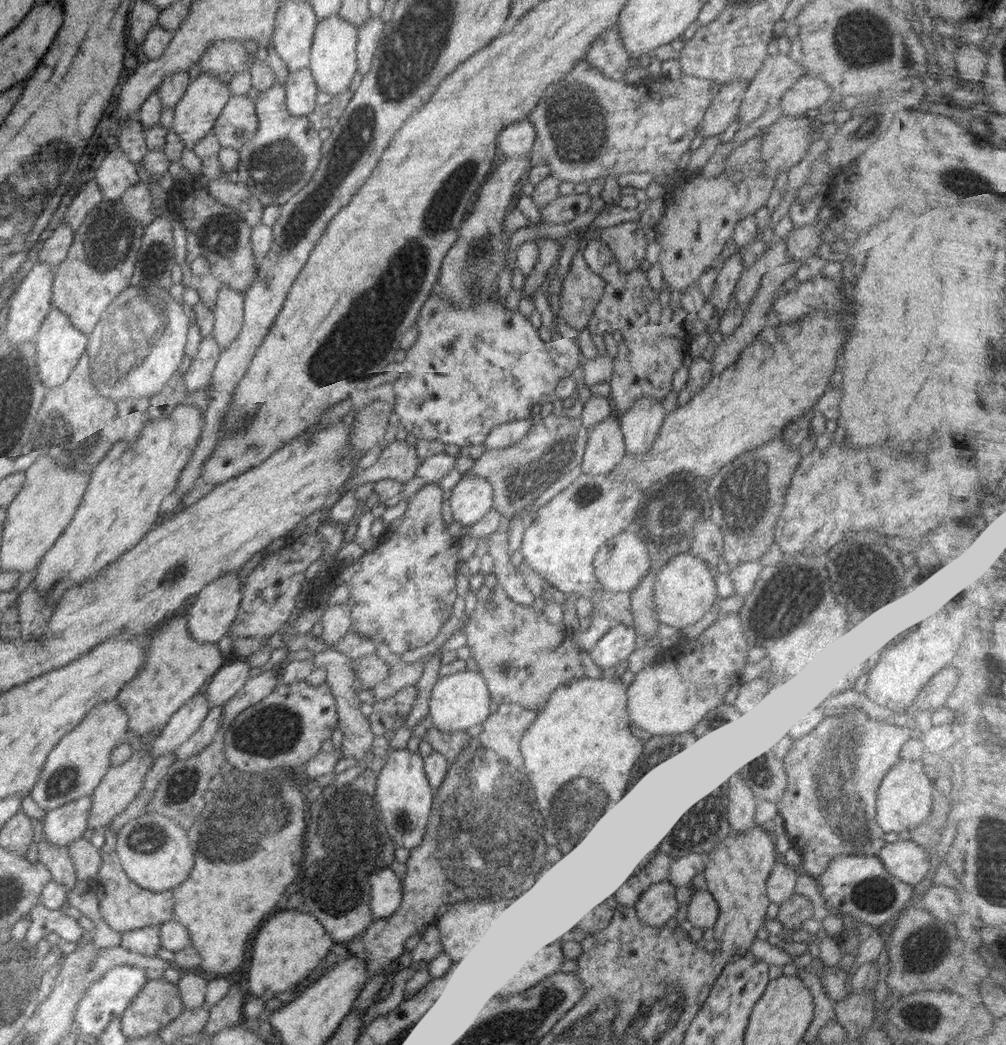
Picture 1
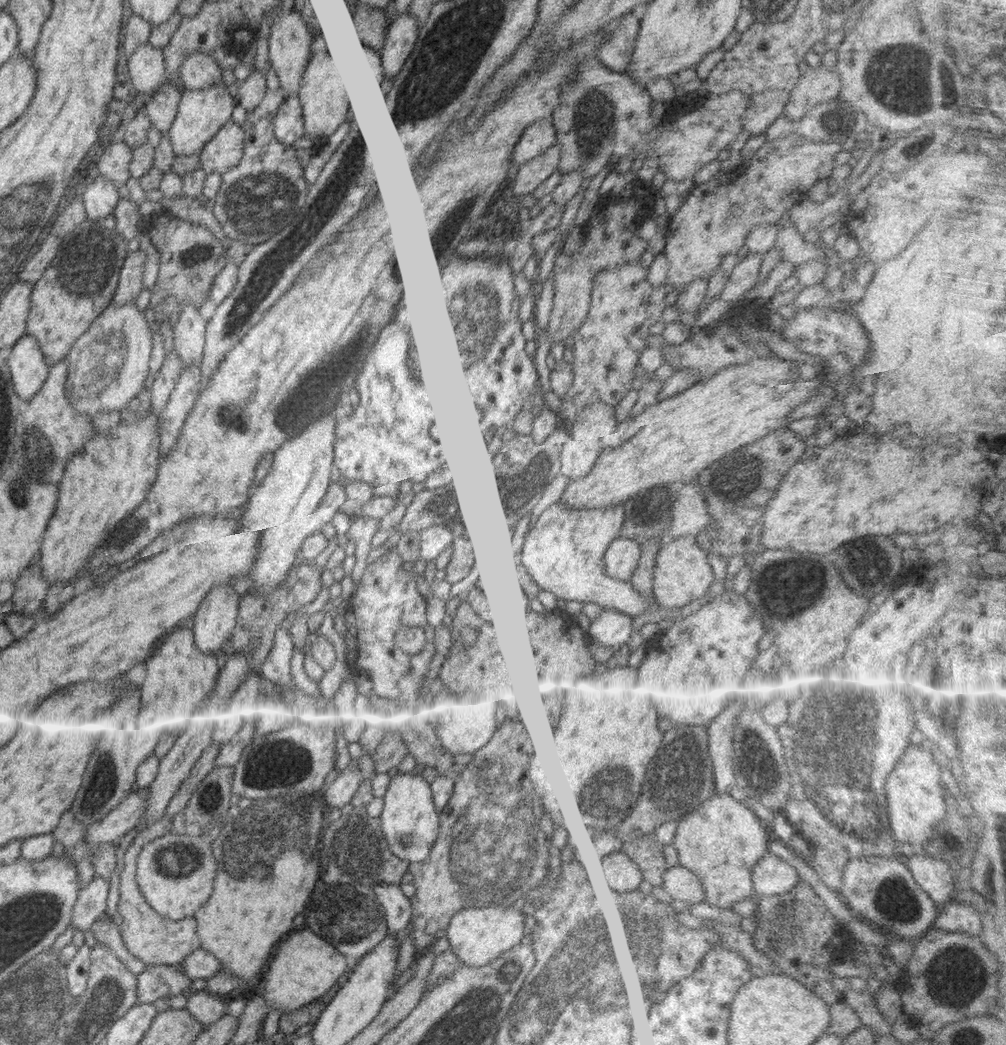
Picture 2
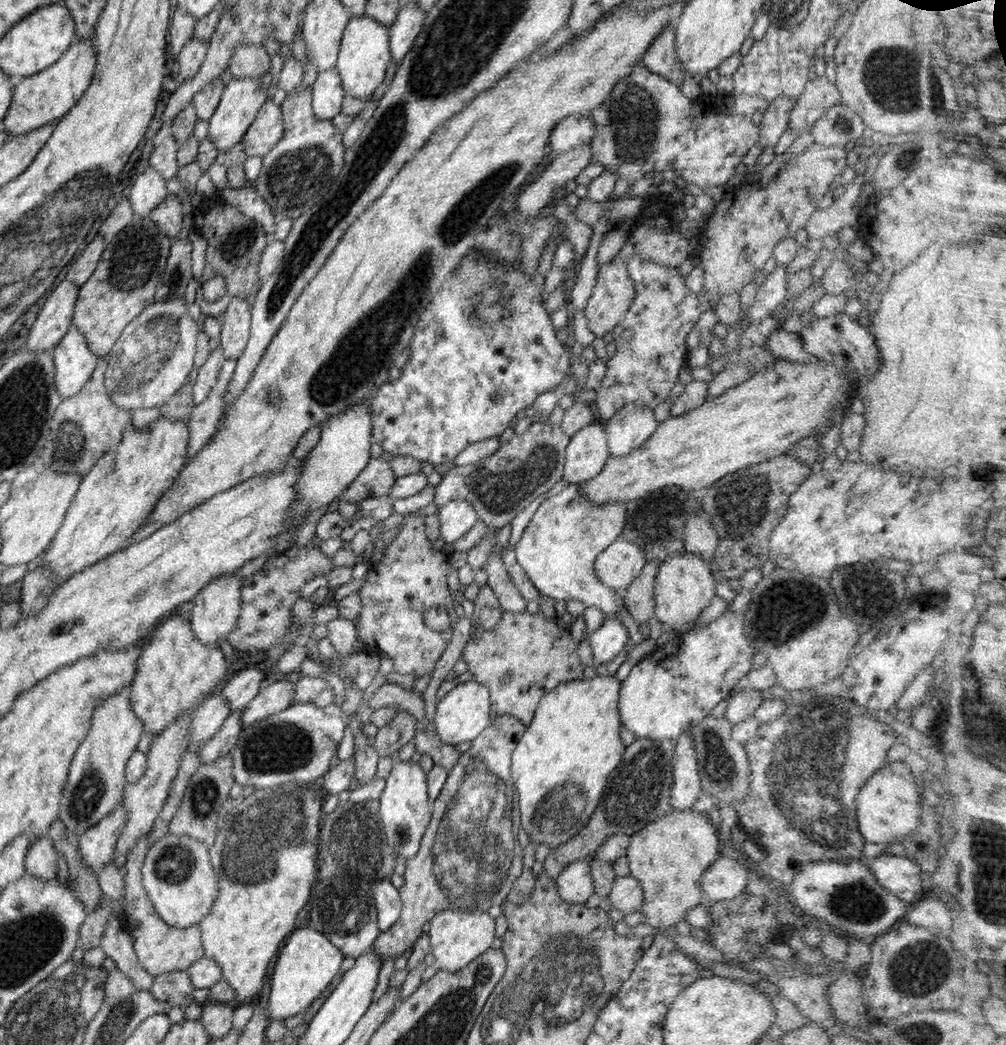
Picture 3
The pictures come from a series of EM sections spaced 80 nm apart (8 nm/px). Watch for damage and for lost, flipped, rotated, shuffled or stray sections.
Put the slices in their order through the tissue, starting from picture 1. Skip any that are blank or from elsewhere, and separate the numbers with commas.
1, 3, 2

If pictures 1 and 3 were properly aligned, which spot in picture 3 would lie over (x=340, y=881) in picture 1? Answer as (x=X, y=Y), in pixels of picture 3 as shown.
(x=349, y=899)

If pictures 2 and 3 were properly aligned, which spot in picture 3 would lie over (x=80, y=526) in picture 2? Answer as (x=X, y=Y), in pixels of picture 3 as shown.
(x=104, y=505)

